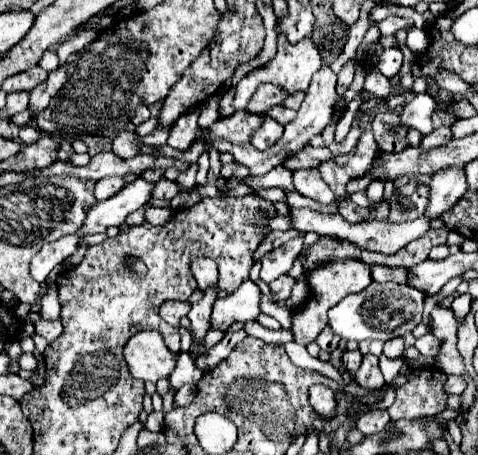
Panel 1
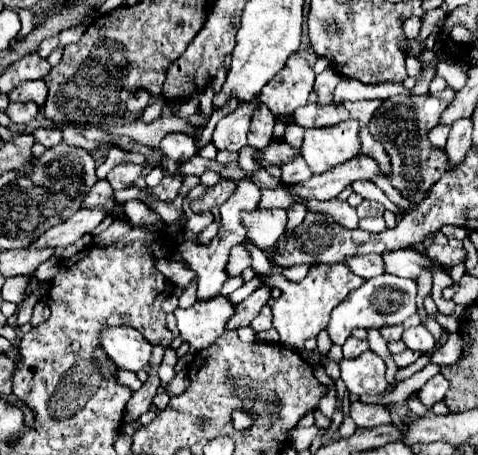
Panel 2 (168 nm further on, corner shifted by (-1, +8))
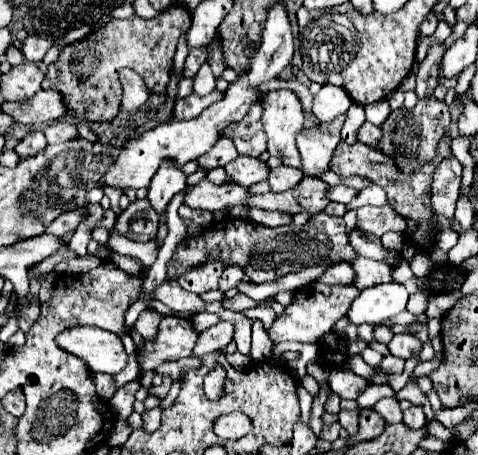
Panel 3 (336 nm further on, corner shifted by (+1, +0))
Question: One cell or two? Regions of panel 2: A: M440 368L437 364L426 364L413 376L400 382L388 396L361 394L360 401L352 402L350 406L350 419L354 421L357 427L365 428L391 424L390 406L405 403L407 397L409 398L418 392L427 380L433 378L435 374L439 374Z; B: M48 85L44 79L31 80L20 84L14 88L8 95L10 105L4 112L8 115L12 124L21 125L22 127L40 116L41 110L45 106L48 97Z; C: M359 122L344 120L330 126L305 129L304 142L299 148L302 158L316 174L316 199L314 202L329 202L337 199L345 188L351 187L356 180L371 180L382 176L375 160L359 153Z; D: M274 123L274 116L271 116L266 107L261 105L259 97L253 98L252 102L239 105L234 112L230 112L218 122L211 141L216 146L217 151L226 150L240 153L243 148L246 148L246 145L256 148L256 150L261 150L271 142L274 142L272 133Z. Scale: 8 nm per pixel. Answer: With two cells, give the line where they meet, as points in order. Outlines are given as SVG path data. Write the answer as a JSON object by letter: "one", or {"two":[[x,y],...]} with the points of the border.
{"A":{"two":[[360,401],[375,404],[389,407]]},"B":{"two":[[10,102],[33,102],[40,111]]},"C":{"two":[[358,152],[350,159],[338,163],[322,173],[316,174]]},"D":{"two":[[260,105],[250,114],[248,131],[246,133],[248,144]]}}

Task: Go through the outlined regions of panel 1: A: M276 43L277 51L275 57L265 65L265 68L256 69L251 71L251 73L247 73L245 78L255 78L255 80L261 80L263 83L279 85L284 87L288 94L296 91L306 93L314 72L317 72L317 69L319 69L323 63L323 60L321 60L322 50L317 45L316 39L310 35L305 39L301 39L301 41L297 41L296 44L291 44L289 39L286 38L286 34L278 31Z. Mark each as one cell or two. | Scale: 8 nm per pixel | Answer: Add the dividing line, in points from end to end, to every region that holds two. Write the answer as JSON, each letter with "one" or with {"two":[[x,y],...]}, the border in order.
{"A":"one"}

